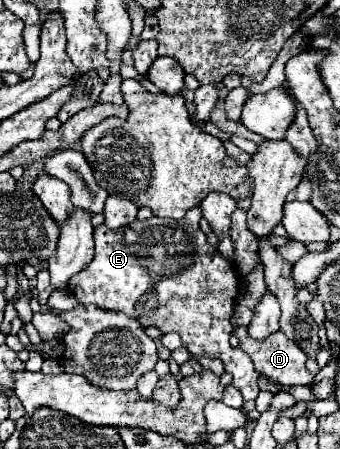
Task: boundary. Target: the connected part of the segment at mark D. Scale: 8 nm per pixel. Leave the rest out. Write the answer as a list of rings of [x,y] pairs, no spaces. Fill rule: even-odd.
[[[237,325],[233,329],[233,335],[239,339],[239,347],[251,357],[255,371],[259,375],[263,375],[265,379],[269,379],[271,383],[279,383],[279,385],[287,385],[287,387],[295,387],[295,385],[309,385],[313,381],[313,375],[305,369],[305,361],[307,355],[291,341],[285,337],[283,331],[275,331],[271,333],[271,337],[267,337],[267,341],[255,341],[249,337],[247,333],[249,327],[245,325]]]

